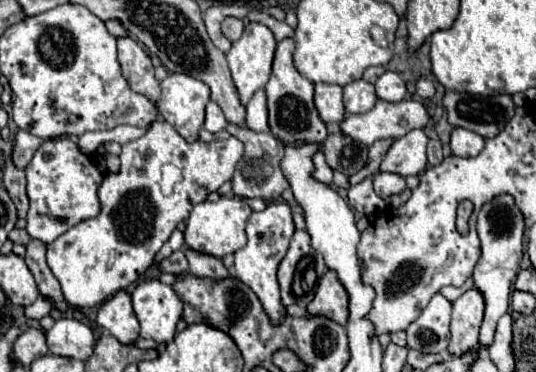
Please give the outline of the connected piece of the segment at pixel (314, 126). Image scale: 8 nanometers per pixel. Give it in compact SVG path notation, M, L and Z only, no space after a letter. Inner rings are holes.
M293 38L281 40L275 50L273 72L265 86L267 108L269 108L269 130L281 144L291 144L291 140L315 140L315 144L319 144L319 152L315 152L315 156L313 156L313 164L315 164L313 176L315 176L315 180L319 180L323 184L331 184L333 172L323 156L323 140L327 138L327 126L319 118L319 112L313 102L313 82L307 80L305 76L301 76L293 66L293 60L291 60L293 50L295 50Z

